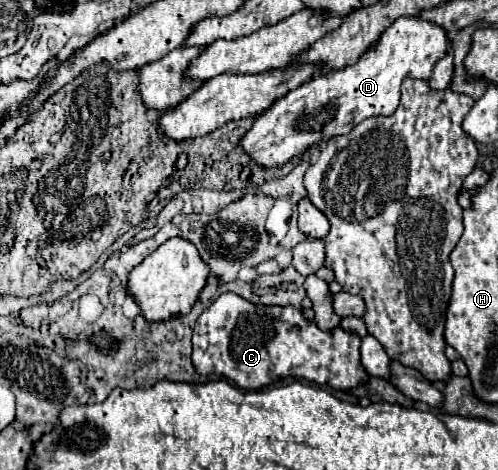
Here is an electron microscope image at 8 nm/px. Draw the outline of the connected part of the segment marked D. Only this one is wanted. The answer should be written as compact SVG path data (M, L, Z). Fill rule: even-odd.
M419 16L399 18L383 32L379 46L363 54L357 64L315 76L311 82L305 82L279 98L279 102L263 112L253 128L241 138L241 148L261 166L271 168L275 164L285 164L295 154L307 152L321 140L347 134L355 124L369 116L391 116L399 106L403 78L415 74L413 78L419 76L429 80L433 66L447 54L449 46L451 40L443 26L421 20ZM421 72L427 72L427 78Z

